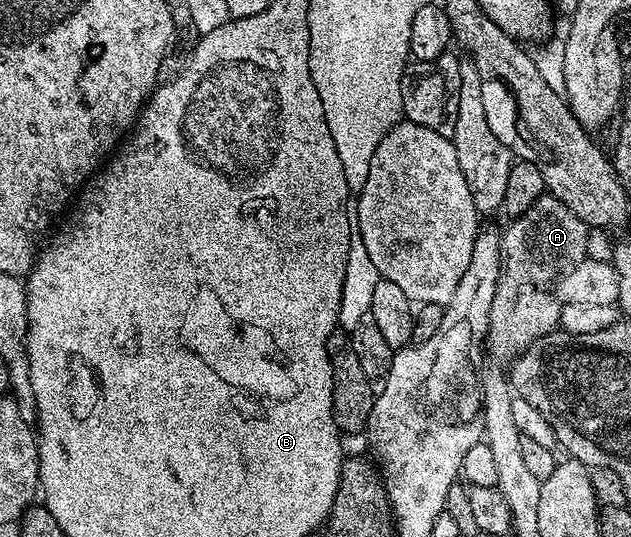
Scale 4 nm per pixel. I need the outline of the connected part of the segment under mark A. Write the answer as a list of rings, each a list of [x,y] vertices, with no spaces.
[[[547,193],[538,197],[526,213],[515,216],[512,223],[500,235],[501,271],[498,273],[497,289],[494,291],[493,304],[490,305],[489,329],[486,347],[492,350],[496,359],[511,360],[523,351],[529,350],[535,339],[549,335],[557,330],[560,321],[561,302],[554,294],[554,284],[561,274],[577,266],[589,254],[588,234],[590,228],[569,209],[558,197]]]

